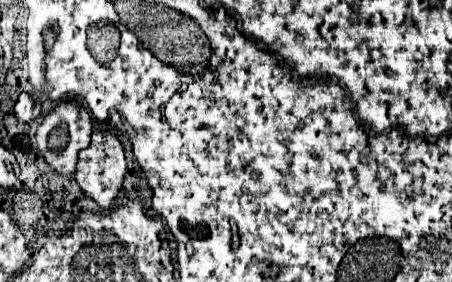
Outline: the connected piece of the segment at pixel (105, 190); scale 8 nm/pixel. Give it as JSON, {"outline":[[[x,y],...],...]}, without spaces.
{"outline":[[[94,131],[90,147],[82,149],[78,157],[80,157],[78,159],[78,171],[74,175],[76,183],[102,209],[110,209],[114,205],[118,193],[122,191],[122,181],[126,175],[126,159],[124,159],[124,149],[122,149],[120,141],[108,131]]]}

